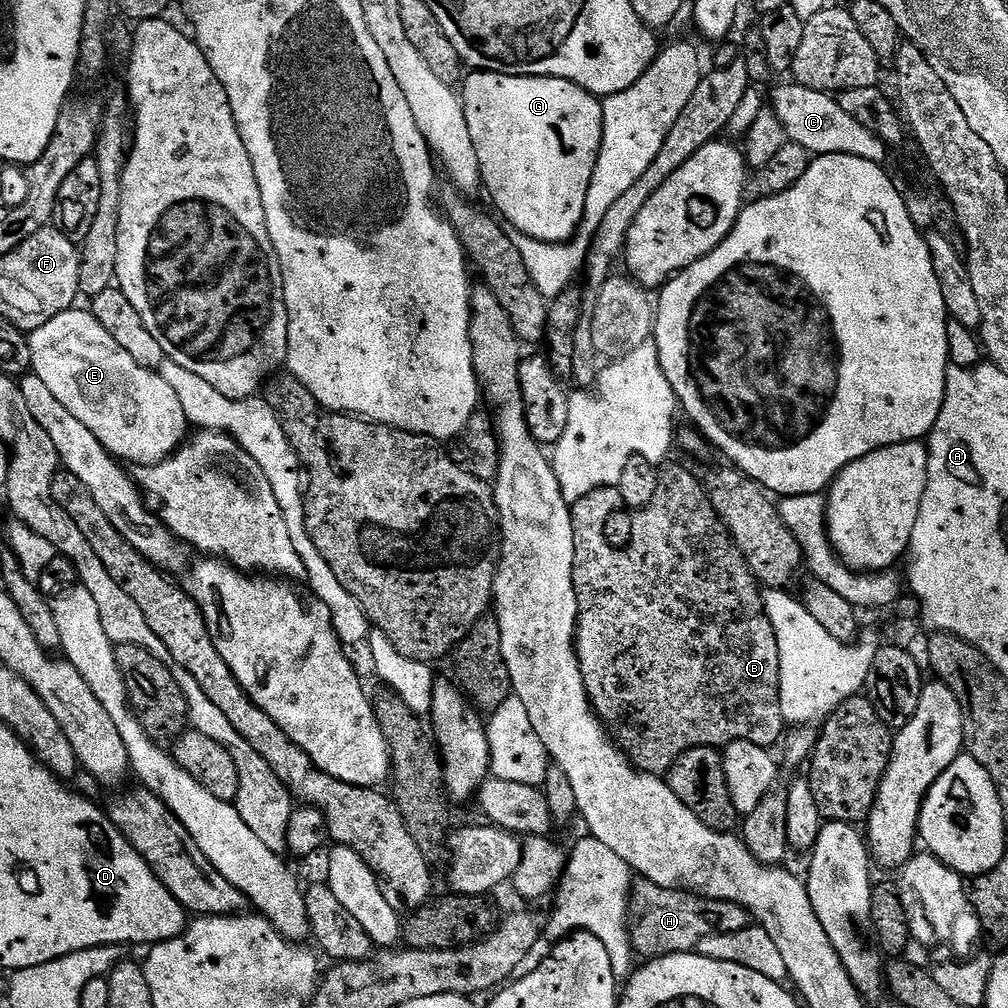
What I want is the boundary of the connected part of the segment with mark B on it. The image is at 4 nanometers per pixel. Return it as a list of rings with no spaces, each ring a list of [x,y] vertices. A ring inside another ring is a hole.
[[[669,463],[667,466],[659,469],[659,476],[657,478],[657,490],[654,493],[653,500],[639,511],[631,513],[632,521],[628,524],[629,536],[624,536],[620,540],[620,544],[608,544],[608,527],[616,520],[616,515],[625,507],[622,496],[617,487],[614,488],[599,488],[590,494],[586,494],[586,498],[582,498],[579,502],[571,505],[572,509],[572,525],[574,526],[574,574],[572,581],[574,582],[574,594],[578,602],[578,610],[580,615],[576,621],[576,657],[580,659],[580,673],[584,679],[584,688],[588,691],[588,698],[591,707],[597,713],[605,714],[609,712],[612,716],[620,716],[620,721],[616,724],[615,735],[618,737],[619,747],[622,749],[628,760],[635,766],[637,772],[649,772],[652,776],[663,777],[674,766],[674,762],[682,754],[686,754],[686,750],[691,748],[715,748],[717,750],[723,749],[725,746],[733,744],[741,740],[742,742],[750,742],[759,748],[771,749],[772,744],[779,745],[782,737],[786,732],[786,721],[782,714],[782,706],[780,705],[780,663],[778,662],[778,640],[774,634],[774,628],[770,626],[768,615],[764,612],[764,600],[762,597],[762,588],[758,583],[756,575],[750,570],[750,566],[746,562],[746,558],[742,554],[742,550],[738,550],[738,546],[732,540],[732,535],[726,530],[726,526],[720,520],[720,515],[714,510],[714,506],[708,497],[708,489],[688,468],[683,468],[680,464]]]

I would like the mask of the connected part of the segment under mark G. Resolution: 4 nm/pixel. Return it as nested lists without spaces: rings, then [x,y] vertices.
[[[479,70],[471,73],[472,77],[465,79],[462,84],[462,103],[466,126],[470,126],[470,138],[474,142],[474,150],[478,150],[478,166],[480,167],[480,182],[483,191],[488,192],[492,204],[509,220],[515,231],[531,240],[541,240],[549,246],[564,246],[568,239],[575,234],[584,224],[584,211],[586,198],[590,190],[590,182],[594,178],[594,166],[598,162],[598,154],[602,146],[604,133],[604,106],[603,103],[585,88],[580,88],[574,82],[554,78],[553,76],[507,76],[497,72],[482,72]]]

